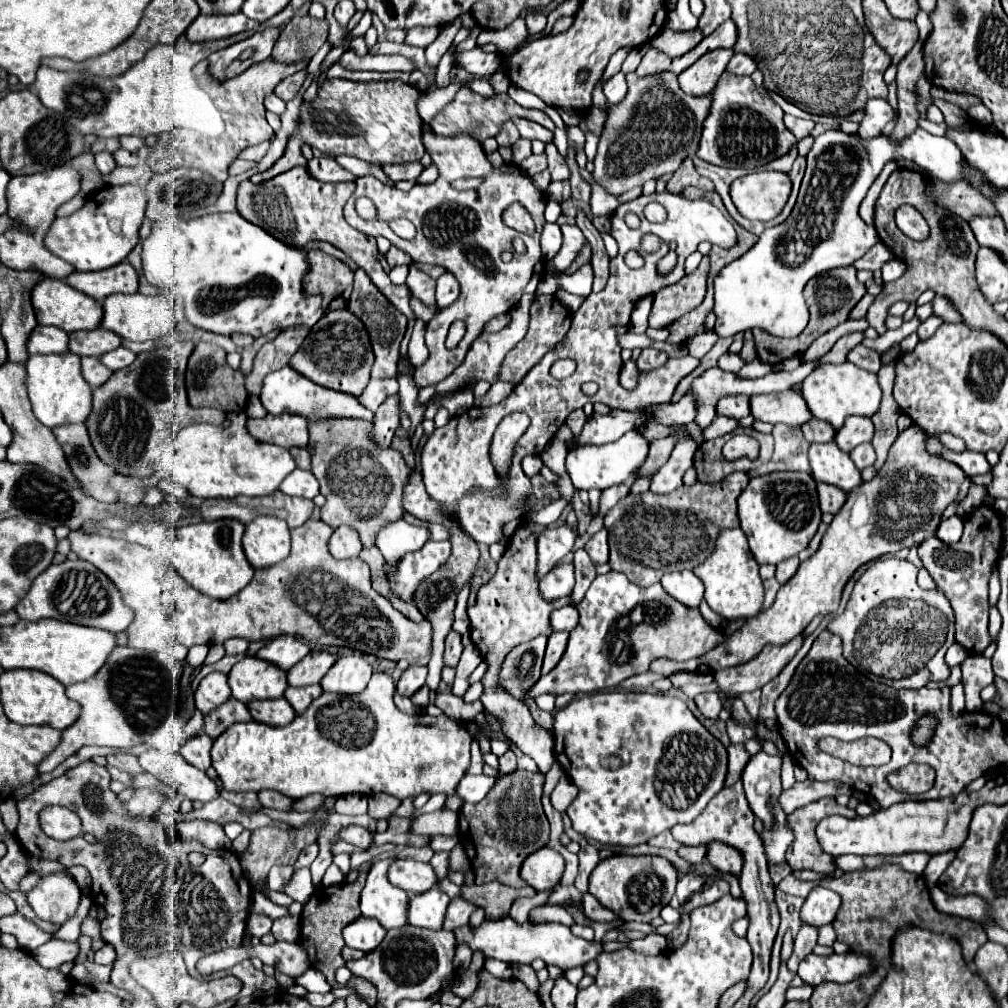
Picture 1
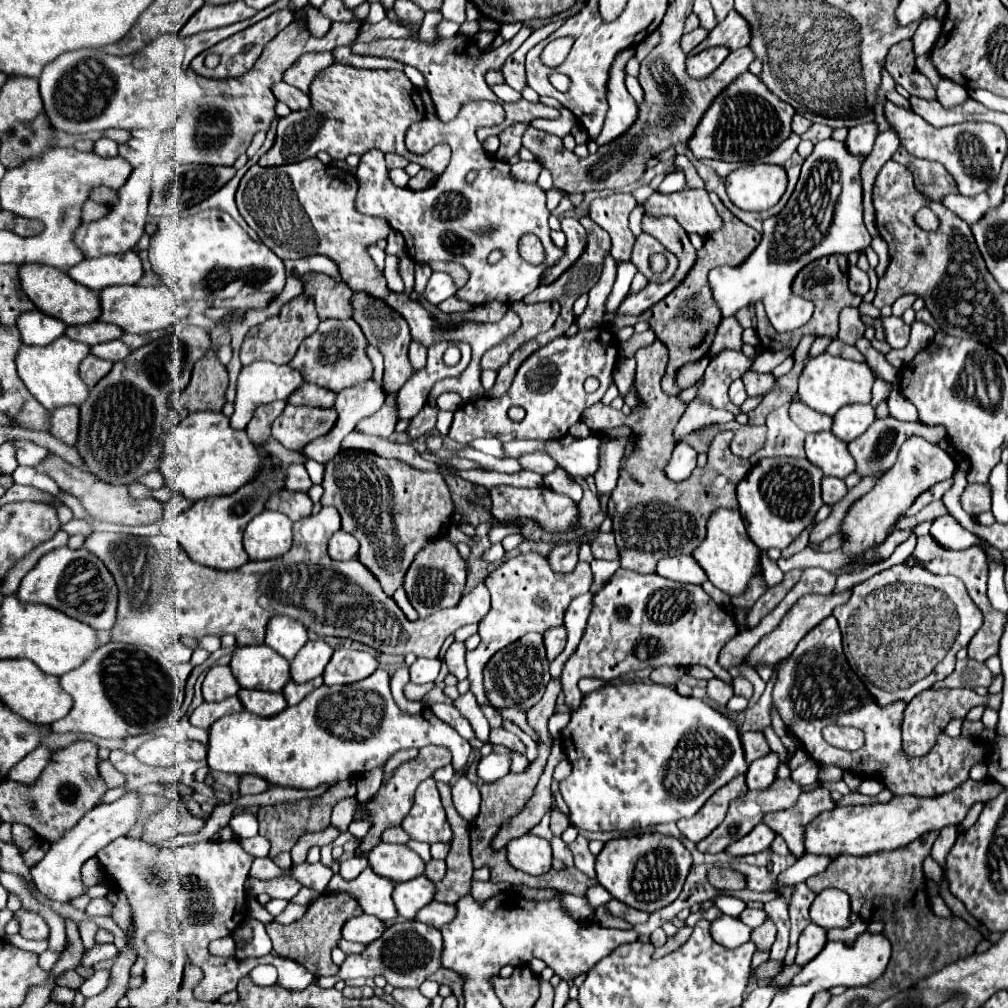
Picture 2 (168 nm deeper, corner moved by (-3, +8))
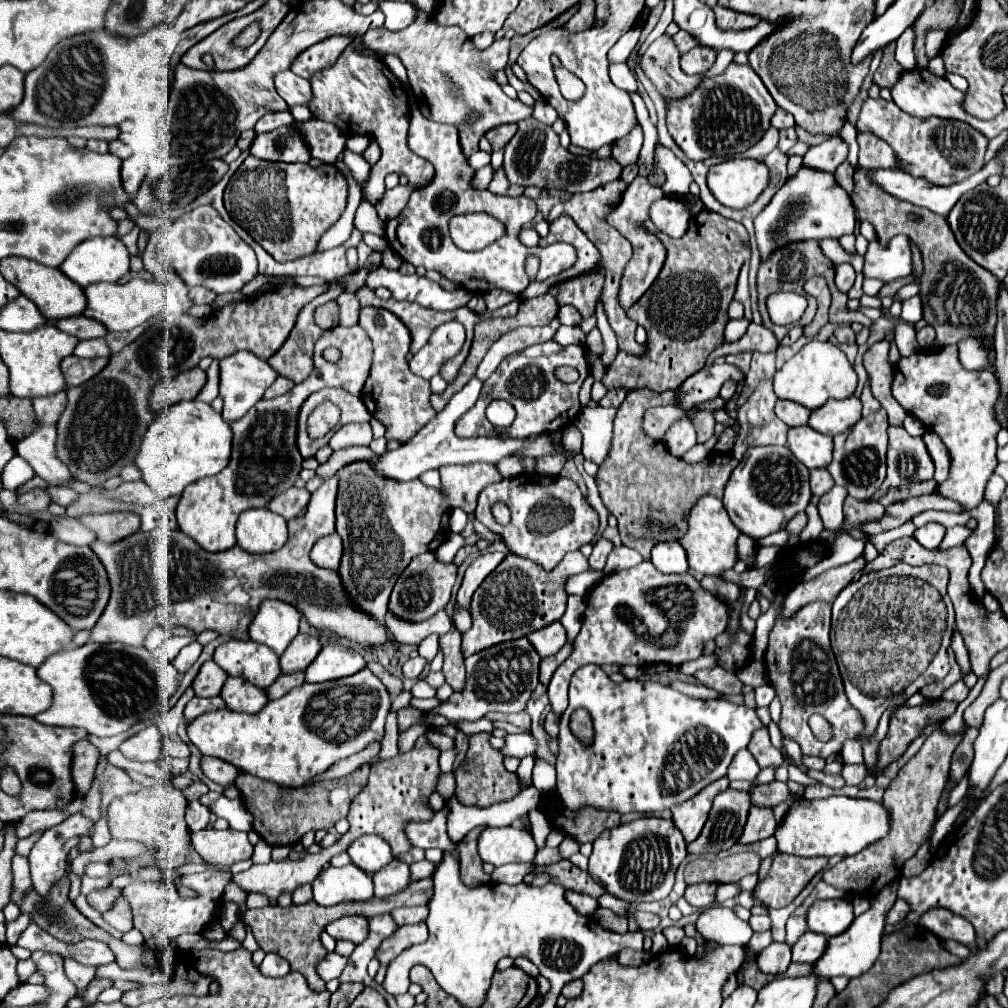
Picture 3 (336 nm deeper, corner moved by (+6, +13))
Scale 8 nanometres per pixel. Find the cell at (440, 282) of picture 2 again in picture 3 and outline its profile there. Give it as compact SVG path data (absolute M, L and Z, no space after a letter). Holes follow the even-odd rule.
M383 266L369 272L365 286L369 286L371 290L379 286L387 286L395 300L417 302L431 310L455 310L465 306L471 298L471 294L463 288L457 288L455 292L447 292L437 282L431 282L425 276L419 276L419 274L405 276L401 272L387 270Z

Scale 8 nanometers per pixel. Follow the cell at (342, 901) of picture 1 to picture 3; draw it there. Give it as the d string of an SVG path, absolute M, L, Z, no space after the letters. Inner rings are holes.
M423 878L417 882L411 882L403 892L387 896L387 898L377 898L373 896L367 902L343 902L343 904L335 904L335 906L319 906L313 900L305 902L301 906L291 904L287 908L281 908L277 904L269 904L263 908L255 908L255 910L247 910L243 914L243 924L251 928L257 944L263 948L263 952L275 952L277 956L285 958L291 966L291 970L301 972L309 984L311 990L321 992L325 990L325 982L319 980L319 976L315 976L315 964L319 960L323 960L323 956L327 956L325 946L319 940L319 934L325 930L325 926L331 920L337 920L341 916L349 916L349 914L361 914L361 916L377 916L377 914L387 914L393 908L401 908L401 906L421 906L427 904L427 900L431 898L431 884L433 880Z

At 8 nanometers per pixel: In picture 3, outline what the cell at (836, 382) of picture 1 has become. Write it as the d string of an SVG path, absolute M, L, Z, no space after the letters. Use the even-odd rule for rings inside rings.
M813 340L805 344L791 360L787 360L781 370L775 372L773 386L775 386L777 398L793 400L793 402L803 404L809 410L815 410L821 404L825 404L827 398L841 400L841 398L853 396L855 386L857 386L857 374L851 362L847 360L847 356L835 344Z

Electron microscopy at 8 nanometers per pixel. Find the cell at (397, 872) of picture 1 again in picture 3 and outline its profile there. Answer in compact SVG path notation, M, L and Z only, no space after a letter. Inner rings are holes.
M361 836L347 848L347 854L351 858L351 864L363 868L367 874L377 872L383 868L383 864L389 864L393 860L391 848L387 848L387 842L381 836Z

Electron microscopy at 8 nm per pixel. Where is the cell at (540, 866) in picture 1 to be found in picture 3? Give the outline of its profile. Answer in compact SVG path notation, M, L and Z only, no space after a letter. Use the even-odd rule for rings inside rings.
M511 826L485 828L477 844L481 860L493 866L503 866L509 862L531 862L537 854L533 836Z

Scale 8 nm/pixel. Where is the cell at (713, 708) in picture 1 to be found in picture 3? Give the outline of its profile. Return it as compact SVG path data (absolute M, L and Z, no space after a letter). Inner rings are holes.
M719 666L699 670L699 672L695 672L693 676L695 676L703 686L715 688L715 690L719 690L719 692L725 694L725 696L741 694L741 688L743 688L743 682L737 678L737 674L727 672L727 670L719 668Z

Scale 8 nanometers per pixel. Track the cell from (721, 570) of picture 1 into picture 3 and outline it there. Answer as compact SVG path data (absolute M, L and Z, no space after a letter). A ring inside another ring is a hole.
M701 496L689 510L687 516L687 532L685 536L679 540L681 546L687 552L687 560L689 560L689 568L695 572L701 572L705 576L719 576L723 570L733 568L733 564L737 562L737 550L735 550L735 540L741 534L735 524L729 520L723 502L715 496Z

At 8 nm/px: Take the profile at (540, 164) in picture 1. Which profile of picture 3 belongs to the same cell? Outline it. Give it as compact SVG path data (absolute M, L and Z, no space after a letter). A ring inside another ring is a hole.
M503 170L495 172L489 188L491 188L493 194L499 194L499 196L521 196L521 194L523 194L523 188L511 186L509 180L505 180L505 172L503 172Z

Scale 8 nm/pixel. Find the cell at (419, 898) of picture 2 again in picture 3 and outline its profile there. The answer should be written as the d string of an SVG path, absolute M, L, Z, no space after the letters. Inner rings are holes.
M391 860L379 872L371 874L373 878L373 892L379 898L393 896L409 886L409 866L401 860Z

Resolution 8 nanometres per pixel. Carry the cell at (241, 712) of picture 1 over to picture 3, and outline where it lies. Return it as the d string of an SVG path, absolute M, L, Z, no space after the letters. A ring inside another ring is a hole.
M195 696L185 706L185 720L191 722L201 714L211 712L211 710L219 710L219 708L225 708L225 702L223 702L221 696L215 696L215 698L199 698L199 696Z

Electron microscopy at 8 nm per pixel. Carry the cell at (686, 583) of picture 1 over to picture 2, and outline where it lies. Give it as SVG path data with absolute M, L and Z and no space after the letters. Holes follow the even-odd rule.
M692 555L662 559L658 563L658 575L678 583L692 583L692 585L702 585L706 581L704 569L696 563Z

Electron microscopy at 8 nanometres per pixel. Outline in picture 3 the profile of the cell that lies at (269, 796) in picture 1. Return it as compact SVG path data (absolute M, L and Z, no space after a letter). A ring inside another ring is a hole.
M209 756L201 758L201 770L203 770L203 774L207 778L211 778L217 784L221 784L223 788L227 784L233 784L235 776L239 774L239 770L233 764L227 764L227 762L219 760L219 758L209 758Z

